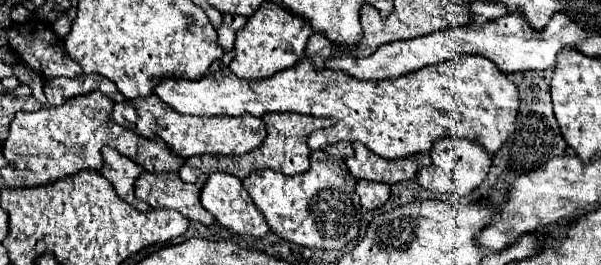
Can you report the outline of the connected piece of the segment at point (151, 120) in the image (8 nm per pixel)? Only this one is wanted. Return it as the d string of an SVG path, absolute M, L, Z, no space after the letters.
M154 94L148 98L134 98L128 102L128 106L134 108L134 118L128 120L124 118L124 102L114 104L112 118L116 124L122 124L124 128L134 130L136 134L144 138L162 138L170 152L174 152L180 158L190 158L196 154L226 154L226 156L240 156L246 154L254 148L258 148L264 138L266 130L260 118L254 116L240 116L240 118L230 118L230 116L216 116L216 118L198 118L198 116L186 116L176 112L174 108L166 108L162 100Z

